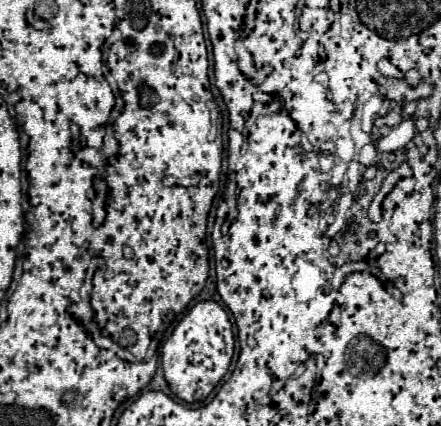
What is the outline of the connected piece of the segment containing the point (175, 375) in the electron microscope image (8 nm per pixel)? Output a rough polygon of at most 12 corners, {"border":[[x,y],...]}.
{"border":[[196,303],[162,345],[172,393],[204,401],[226,375],[234,333]]}

